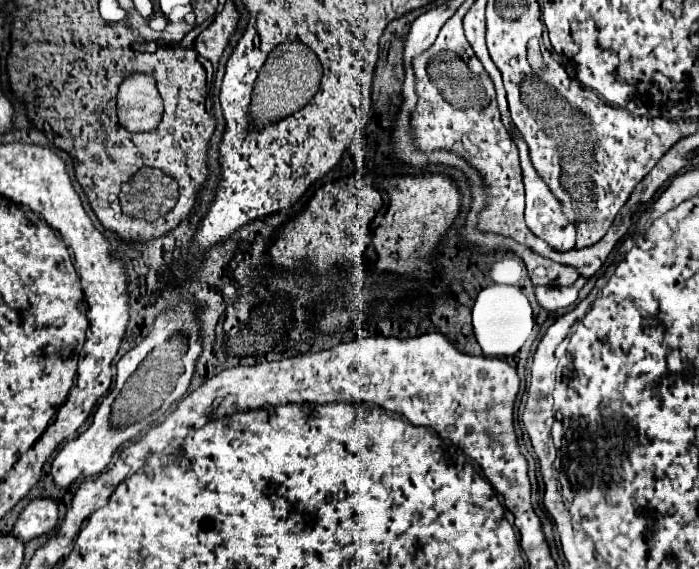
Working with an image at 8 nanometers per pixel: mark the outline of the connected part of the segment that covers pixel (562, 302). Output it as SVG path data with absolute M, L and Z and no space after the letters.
M577 278L577 282L573 286L563 286L563 288L547 288L547 286L537 286L535 294L537 294L537 302L549 310L555 312L559 308L567 308L577 300L579 290L583 288L583 284L587 282L587 278Z

